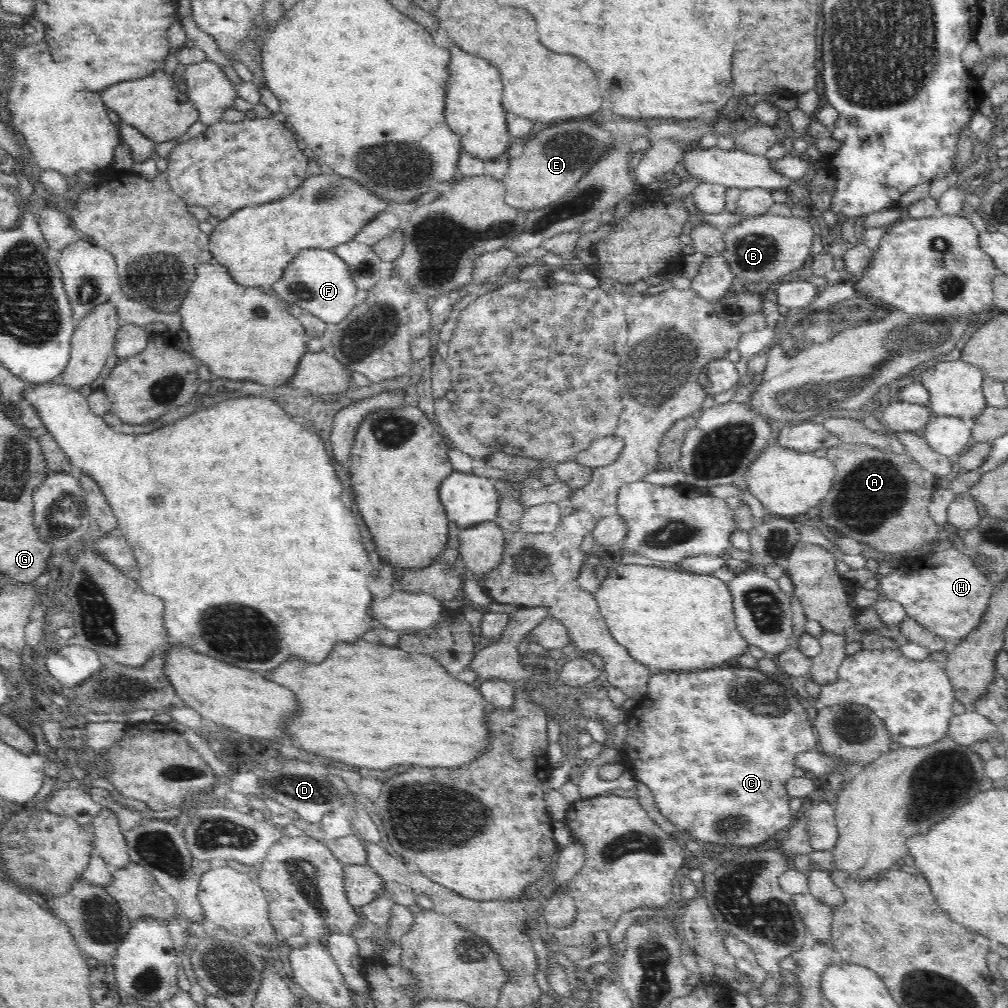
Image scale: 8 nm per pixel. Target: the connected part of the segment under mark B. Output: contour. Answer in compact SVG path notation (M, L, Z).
M766 213L730 226L723 231L723 239L723 255L735 278L744 280L752 288L758 287L759 280L766 280L774 288L780 282L786 281L790 272L809 264L814 231L806 218Z

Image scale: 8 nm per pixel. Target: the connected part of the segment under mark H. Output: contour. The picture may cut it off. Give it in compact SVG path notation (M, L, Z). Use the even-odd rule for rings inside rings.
M954 547L946 549L944 562L938 566L918 570L898 567L890 574L879 577L879 582L884 598L899 602L908 617L941 636L950 645L962 641L978 626L995 587L994 581L977 569L968 554L958 552Z

